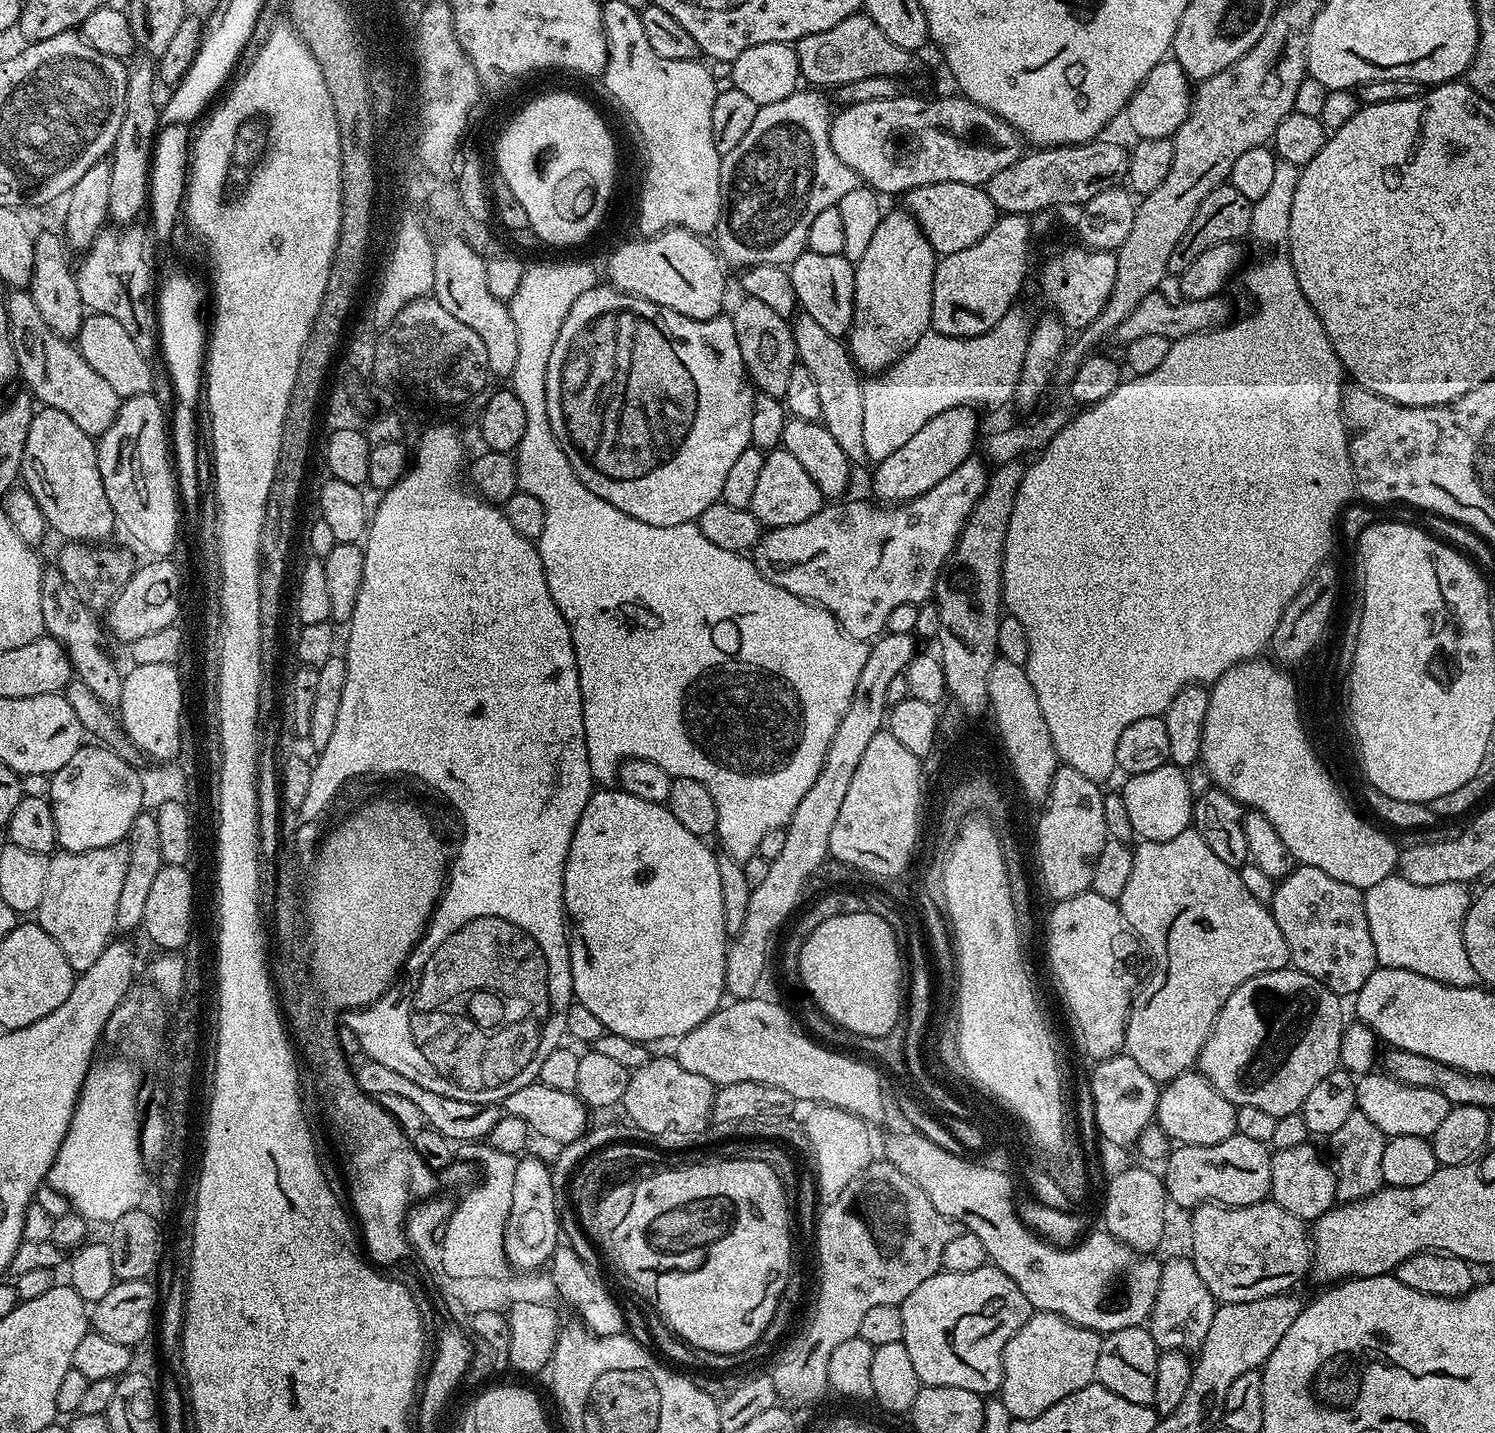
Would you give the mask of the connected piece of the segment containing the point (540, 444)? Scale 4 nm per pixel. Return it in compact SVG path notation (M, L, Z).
M536 264L533 268L525 267L521 284L511 296L512 321L514 330L518 330L518 362L514 362L510 391L516 395L518 402L522 402L526 416L526 428L514 453L516 473L520 476L518 488L519 491L534 494L534 498L538 498L538 502L542 502L546 509L546 524L538 541L538 551L550 594L566 618L568 629L572 631L590 766L593 770L600 770L600 767L616 770L626 760L649 760L662 766L662 770L666 770L673 778L681 776L702 782L706 790L710 790L710 798L714 798L714 806L718 810L715 835L720 836L723 851L743 862L757 855L762 834L766 834L766 830L784 828L791 821L794 810L798 810L798 802L802 802L802 798L806 798L806 790L814 786L814 778L818 778L822 770L826 750L830 750L830 742L850 706L854 686L858 686L858 674L862 674L868 648L865 641L847 636L824 608L799 600L794 594L782 590L782 586L770 582L756 569L747 555L714 546L714 542L702 534L699 523L650 526L646 522L638 522L638 518L630 518L630 514L622 514L622 510L598 498L598 494L590 491L574 474L566 454L562 454L550 430L550 416L546 414L546 366L550 362L550 350L554 350L554 342L566 314L583 292L597 287L597 284L596 272L588 264Z

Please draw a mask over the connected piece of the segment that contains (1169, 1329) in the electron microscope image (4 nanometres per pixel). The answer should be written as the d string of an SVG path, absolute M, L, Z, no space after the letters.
M1187 1255L1177 1260L1165 1259L1160 1270L1158 1294L1146 1327L1157 1348L1165 1352L1192 1354L1204 1345L1206 1334L1210 1334L1210 1322L1214 1322L1217 1307L1218 1301L1210 1294L1206 1282L1198 1278L1198 1270Z

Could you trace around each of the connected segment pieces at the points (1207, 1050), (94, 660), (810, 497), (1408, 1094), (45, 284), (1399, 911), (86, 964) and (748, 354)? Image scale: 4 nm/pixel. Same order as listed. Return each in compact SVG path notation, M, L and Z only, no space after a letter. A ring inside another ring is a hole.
M1291 966L1250 978L1238 986L1222 1006L1212 1035L1200 1051L1199 1071L1234 1105L1258 1106L1258 1110L1266 1110L1266 1114L1276 1117L1299 1112L1310 1090L1314 1090L1326 1074L1337 1071L1340 1064L1340 1047L1346 1027L1340 1004L1341 997L1322 986L1322 982Z
M45 565L41 569L39 601L44 632L63 646L75 677L86 684L102 703L107 706L117 705L121 694L121 671L117 670L102 650L100 644L102 634L94 618L95 613L72 592L61 574L59 565Z
M783 446L771 449L764 457L762 474L758 477L750 509L761 525L769 529L794 526L798 522L806 522L806 518L819 512L821 507L820 490L814 478L806 474L802 462L798 462L798 458L794 458L794 454L790 454Z
M1387 1074L1361 1075L1356 1080L1356 1107L1362 1114L1366 1114L1366 1118L1370 1118L1370 1122L1374 1122L1374 1126L1378 1126L1378 1130L1382 1130L1385 1137L1393 1136L1423 1136L1430 1138L1438 1130L1438 1126L1442 1126L1442 1121L1446 1119L1449 1110L1449 1102L1445 1096L1436 1088L1419 1088L1418 1086L1406 1086L1402 1082L1398 1082L1393 1076Z
M52 232L35 233L32 241L34 266L30 291L38 314L42 314L42 322L46 322L46 326L50 326L50 330L54 330L58 338L72 342L79 337L86 309L82 302L82 294L78 294L78 282L73 265L68 265L68 256L64 253L65 241L61 237L60 240Z
M1399 874L1387 876L1364 892L1366 922L1374 938L1376 962L1381 968L1401 968L1450 986L1473 987L1478 977L1464 945L1464 915L1470 903L1468 884L1414 886Z
M124 842L85 852L60 850L49 859L46 886L34 920L54 942L58 942L62 954L66 954L66 962L70 962L77 974L90 970L90 966L102 958L117 931L118 898L122 895L129 862L128 845Z
M750 296L741 301L741 304L730 312L730 319L734 334L738 338L738 350L742 354L745 373L760 392L782 398L786 394L786 385L790 382L790 370L798 364L796 343L789 321L774 314L774 310L770 310L766 302L758 302L758 298Z

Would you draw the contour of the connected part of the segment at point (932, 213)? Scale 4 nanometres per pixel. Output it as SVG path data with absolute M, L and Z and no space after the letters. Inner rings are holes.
M938 182L914 188L907 193L907 211L924 232L930 246L940 256L949 256L966 246L974 246L996 225L998 213L994 202L990 202L987 191L979 184L962 182Z

